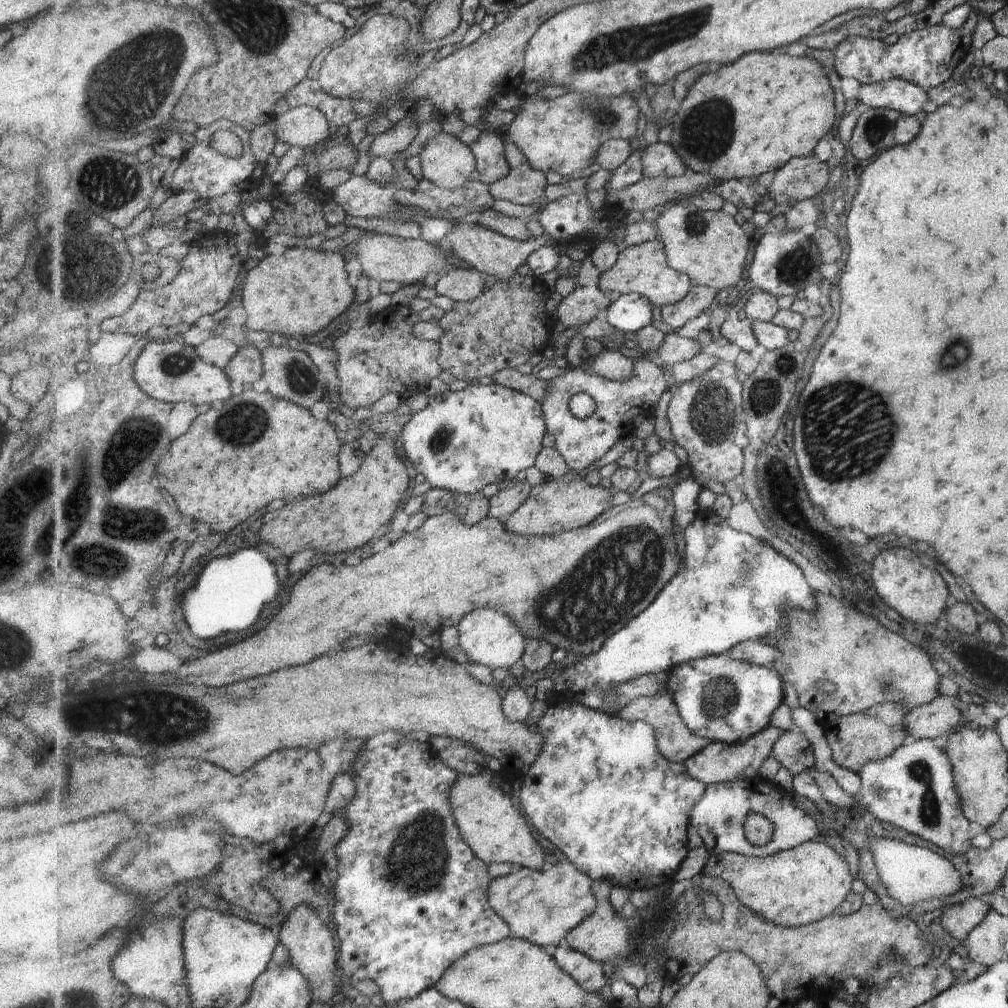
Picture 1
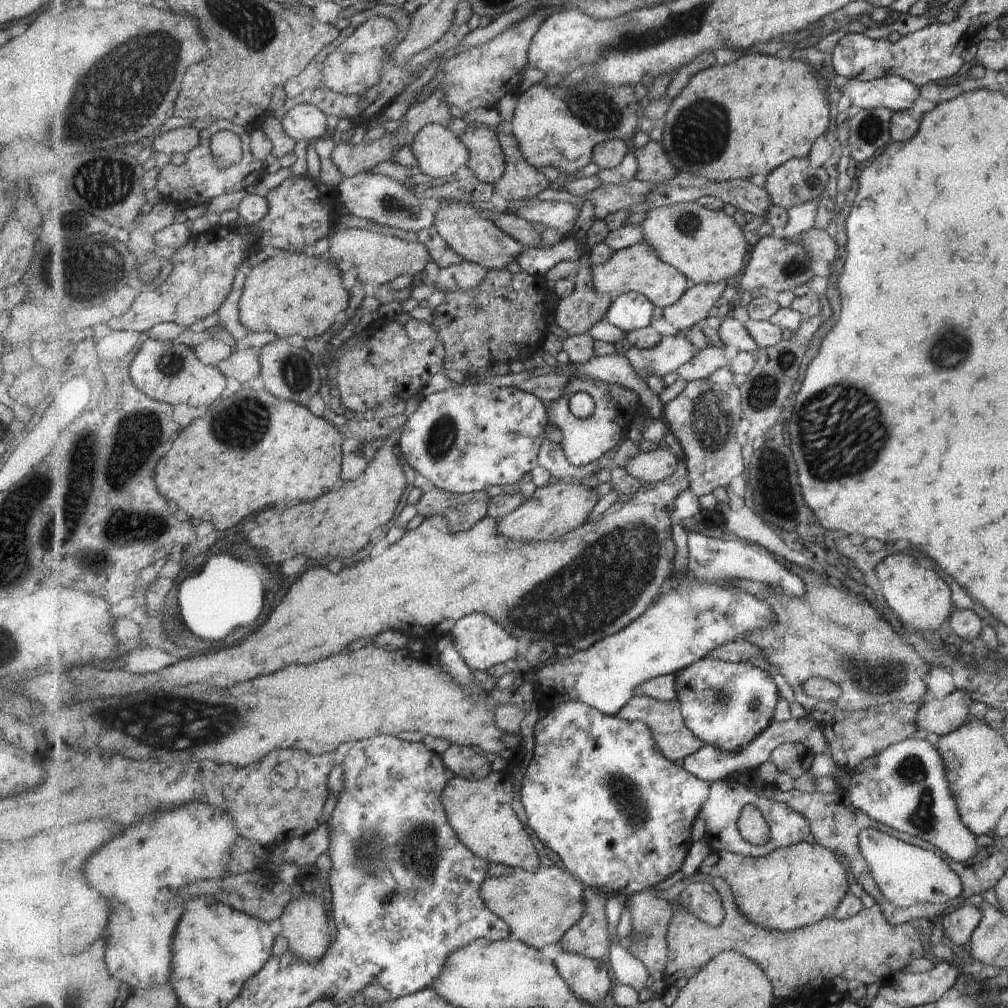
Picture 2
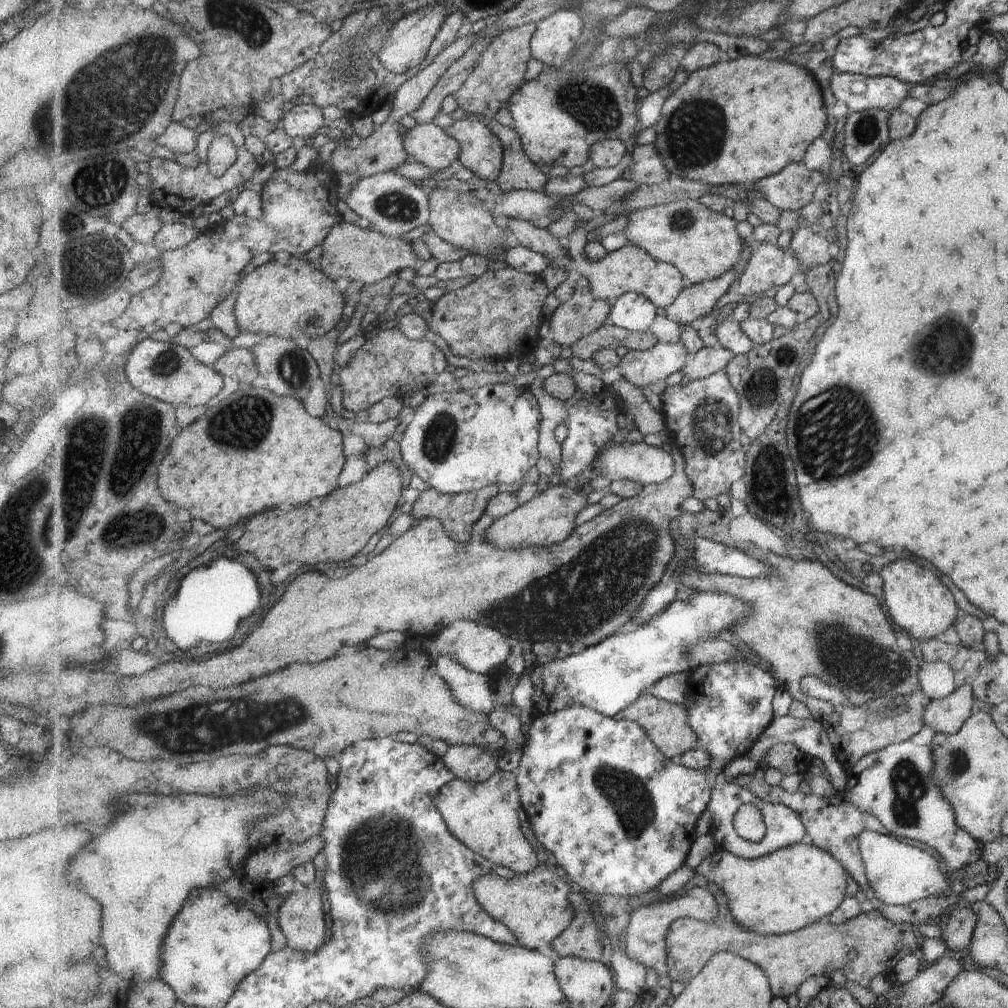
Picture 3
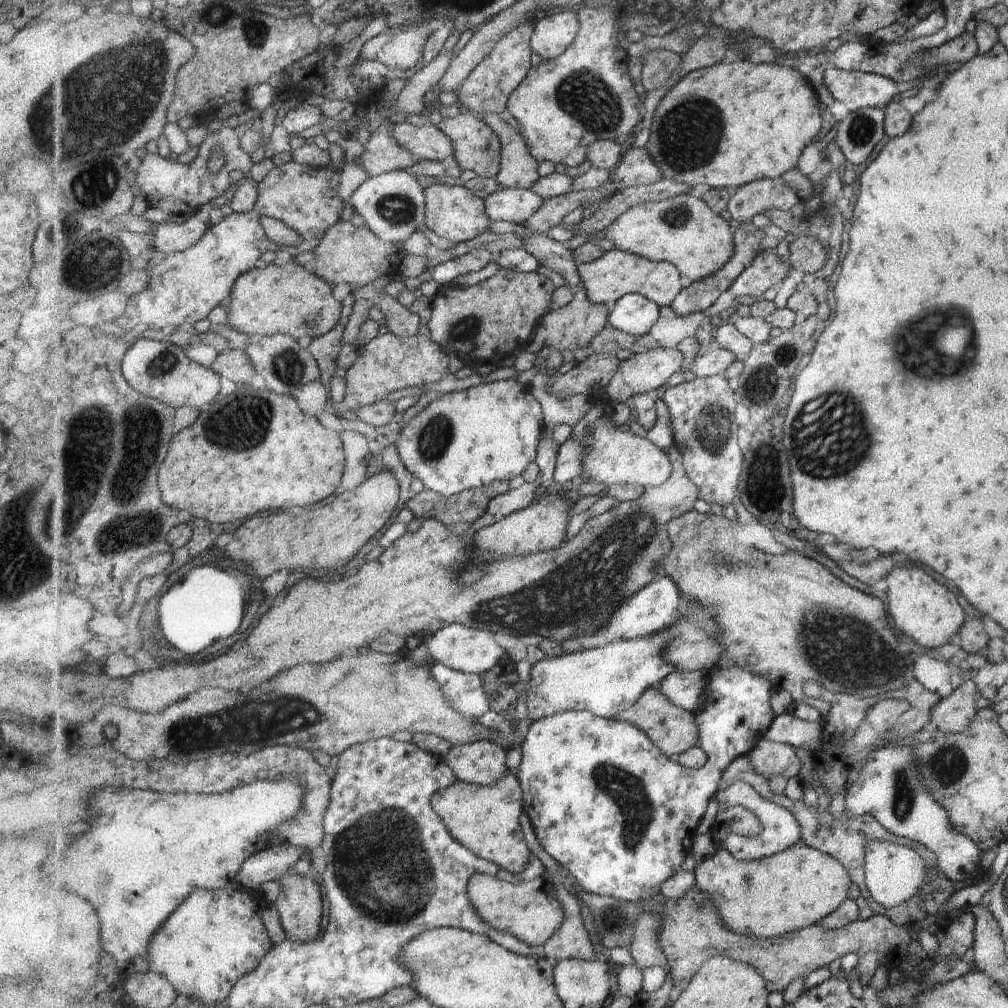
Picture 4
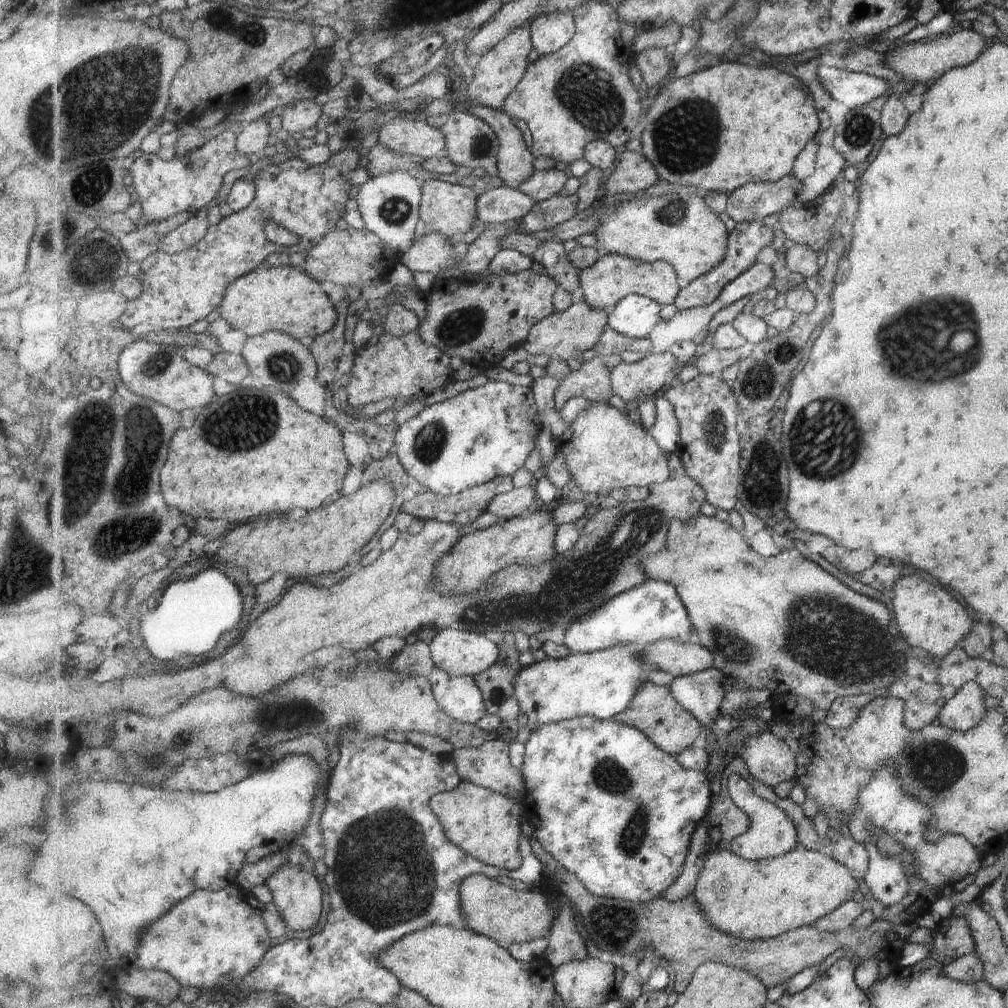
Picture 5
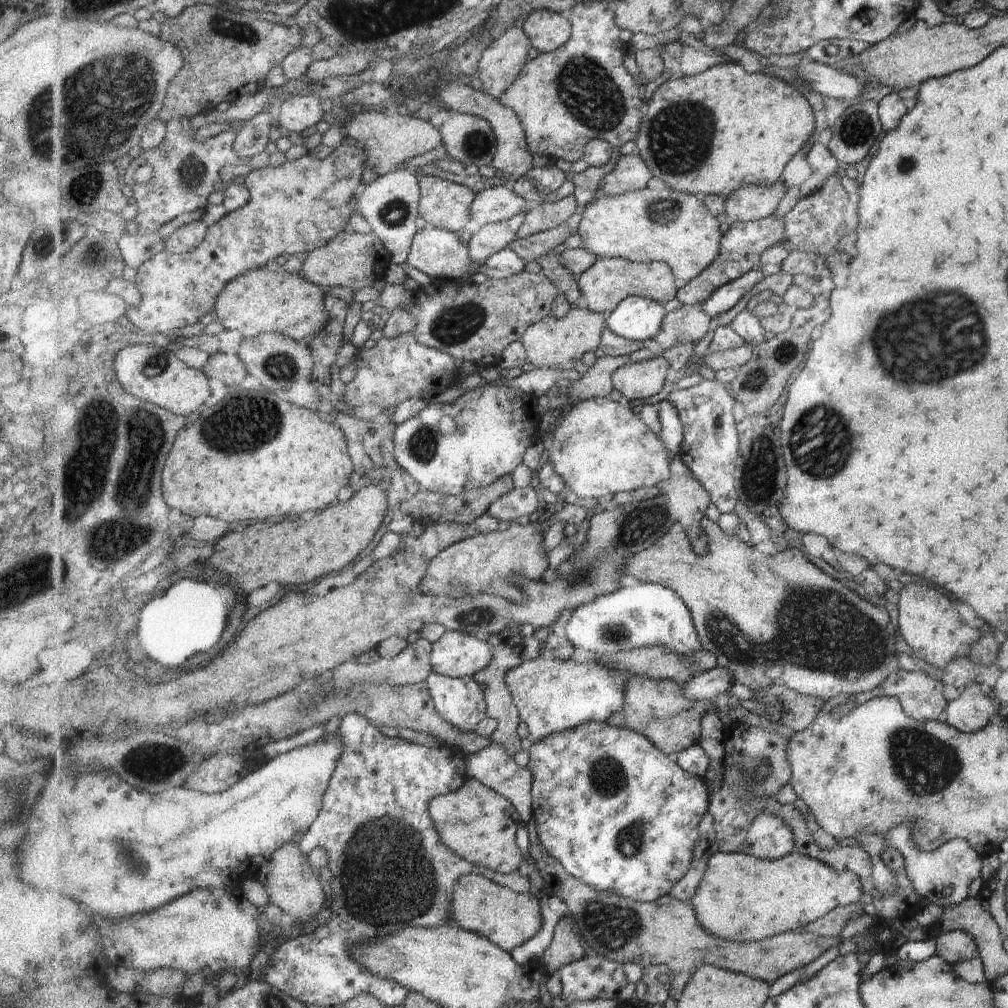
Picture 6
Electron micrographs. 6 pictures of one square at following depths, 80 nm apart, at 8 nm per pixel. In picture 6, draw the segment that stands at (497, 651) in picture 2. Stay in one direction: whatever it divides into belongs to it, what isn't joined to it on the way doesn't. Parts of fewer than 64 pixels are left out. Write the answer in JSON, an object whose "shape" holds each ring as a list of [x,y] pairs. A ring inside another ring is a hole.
{"shape":[[[447,630],[428,657],[428,672],[462,679],[474,677],[493,661],[490,644],[463,631]]]}

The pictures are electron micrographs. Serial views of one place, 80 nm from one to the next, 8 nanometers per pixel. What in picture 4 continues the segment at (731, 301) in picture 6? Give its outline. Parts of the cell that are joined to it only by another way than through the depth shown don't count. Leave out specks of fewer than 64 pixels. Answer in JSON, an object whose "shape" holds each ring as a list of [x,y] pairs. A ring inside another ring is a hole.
{"shape":[[[761,250],[760,253],[734,282],[735,290],[731,285],[731,296],[761,296],[763,292],[767,292],[771,287],[776,288],[781,280],[787,278],[787,266],[777,255],[773,256],[769,252],[762,254]]]}

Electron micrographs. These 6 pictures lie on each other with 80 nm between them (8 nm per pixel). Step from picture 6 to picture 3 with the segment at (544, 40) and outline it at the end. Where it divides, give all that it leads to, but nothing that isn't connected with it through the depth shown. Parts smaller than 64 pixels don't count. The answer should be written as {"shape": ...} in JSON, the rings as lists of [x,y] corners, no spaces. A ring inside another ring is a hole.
{"shape":[[[559,9],[538,22],[531,41],[532,56],[544,66],[561,67],[575,52],[584,29],[584,20],[576,9]]]}

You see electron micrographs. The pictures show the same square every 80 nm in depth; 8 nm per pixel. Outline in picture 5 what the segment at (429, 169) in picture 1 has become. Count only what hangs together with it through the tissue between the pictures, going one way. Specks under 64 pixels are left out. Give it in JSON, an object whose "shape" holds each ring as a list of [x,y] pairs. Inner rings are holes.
{"shape":[[[396,117],[379,128],[377,145],[393,151],[398,157],[403,155],[419,155],[426,159],[446,155],[446,135],[442,130],[431,126],[427,121],[410,121]]]}

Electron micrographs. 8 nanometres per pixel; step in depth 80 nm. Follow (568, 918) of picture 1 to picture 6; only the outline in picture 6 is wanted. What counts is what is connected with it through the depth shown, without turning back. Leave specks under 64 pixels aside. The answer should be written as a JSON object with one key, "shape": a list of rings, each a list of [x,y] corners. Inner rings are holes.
{"shape":[[[477,873],[463,875],[458,880],[450,904],[450,914],[455,926],[491,939],[491,942],[508,953],[529,942],[543,926],[539,899],[529,893],[511,890]]]}

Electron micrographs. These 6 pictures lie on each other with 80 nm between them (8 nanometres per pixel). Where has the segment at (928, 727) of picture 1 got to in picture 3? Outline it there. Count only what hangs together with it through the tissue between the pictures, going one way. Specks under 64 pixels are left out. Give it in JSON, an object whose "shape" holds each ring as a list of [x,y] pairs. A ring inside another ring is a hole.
{"shape":[[[968,684],[956,689],[942,699],[931,699],[922,714],[922,721],[935,733],[954,735],[970,717],[974,696]]]}

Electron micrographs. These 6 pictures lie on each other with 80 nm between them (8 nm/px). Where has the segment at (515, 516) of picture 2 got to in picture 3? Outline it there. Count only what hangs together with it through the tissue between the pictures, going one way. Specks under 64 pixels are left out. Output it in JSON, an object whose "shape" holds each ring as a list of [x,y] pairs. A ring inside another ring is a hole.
{"shape":[[[553,481],[544,491],[539,491],[533,500],[497,519],[486,532],[486,539],[502,549],[541,548],[565,542],[574,533],[576,518],[589,506],[586,496],[567,486]]]}

